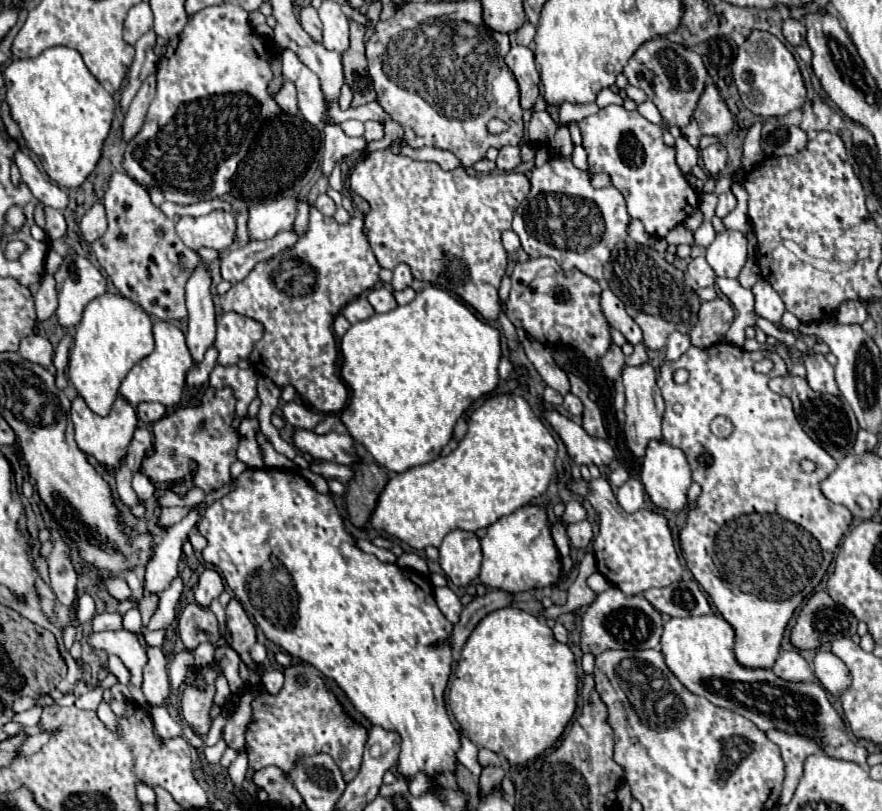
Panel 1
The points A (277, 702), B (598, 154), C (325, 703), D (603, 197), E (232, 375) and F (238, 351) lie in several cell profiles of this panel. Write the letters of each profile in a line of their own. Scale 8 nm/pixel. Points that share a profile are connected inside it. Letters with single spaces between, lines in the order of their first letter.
A C
B
D
E
F

